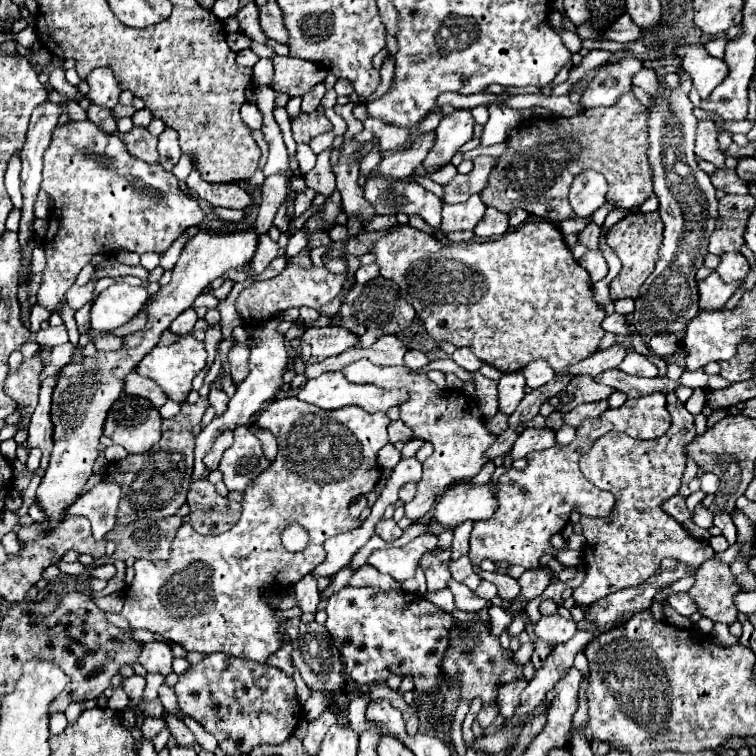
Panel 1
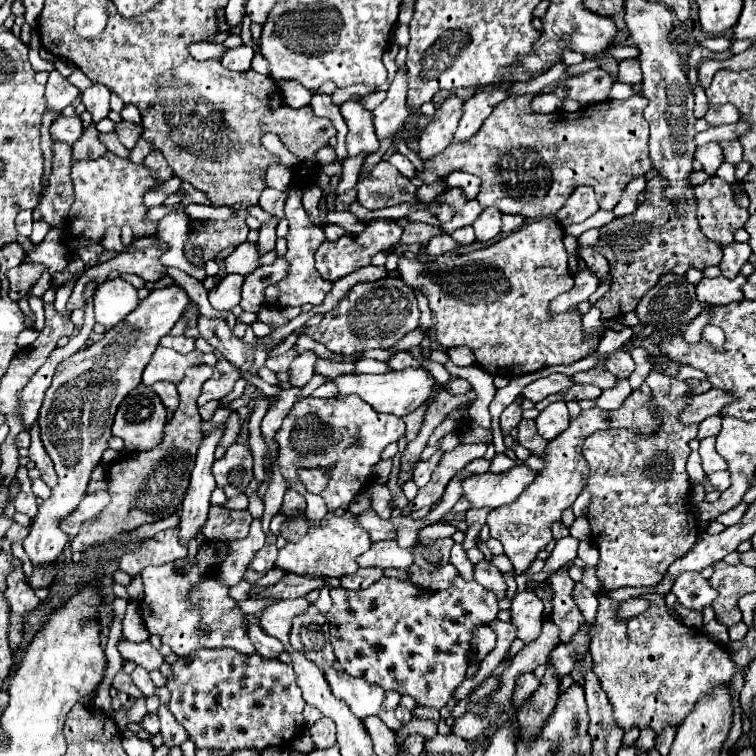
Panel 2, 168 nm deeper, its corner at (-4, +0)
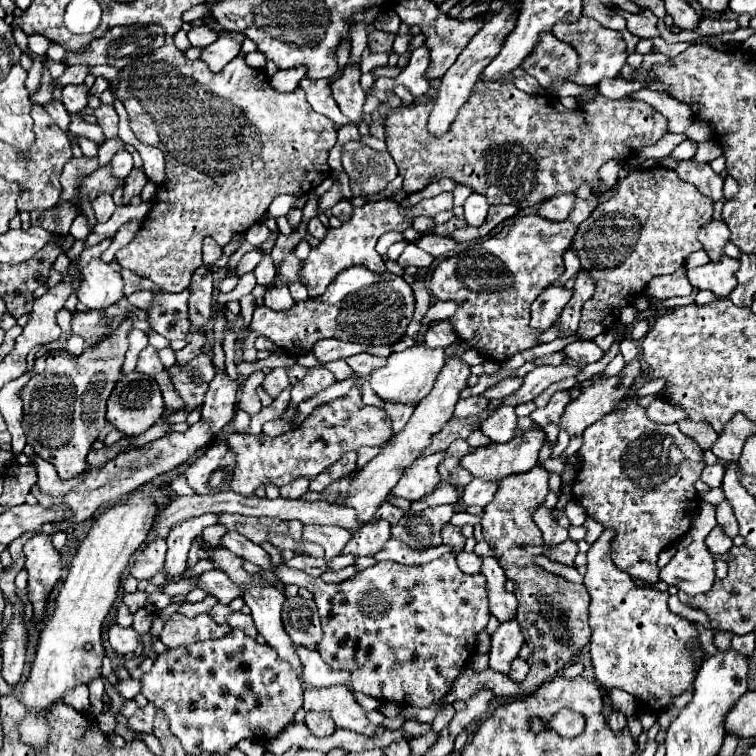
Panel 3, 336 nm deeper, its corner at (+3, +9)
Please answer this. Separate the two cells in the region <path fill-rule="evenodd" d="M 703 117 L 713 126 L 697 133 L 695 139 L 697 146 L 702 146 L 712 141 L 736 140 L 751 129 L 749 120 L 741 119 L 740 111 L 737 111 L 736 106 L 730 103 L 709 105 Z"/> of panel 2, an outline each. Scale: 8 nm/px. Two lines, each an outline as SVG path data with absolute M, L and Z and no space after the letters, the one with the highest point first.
M730 103L720 105L709 105L708 110L703 116L712 125L731 124L741 120L740 111Z
M745 119L731 124L713 125L697 133L695 142L697 146L702 146L712 141L724 142L725 140L736 140L744 136L749 129L751 129L751 123Z

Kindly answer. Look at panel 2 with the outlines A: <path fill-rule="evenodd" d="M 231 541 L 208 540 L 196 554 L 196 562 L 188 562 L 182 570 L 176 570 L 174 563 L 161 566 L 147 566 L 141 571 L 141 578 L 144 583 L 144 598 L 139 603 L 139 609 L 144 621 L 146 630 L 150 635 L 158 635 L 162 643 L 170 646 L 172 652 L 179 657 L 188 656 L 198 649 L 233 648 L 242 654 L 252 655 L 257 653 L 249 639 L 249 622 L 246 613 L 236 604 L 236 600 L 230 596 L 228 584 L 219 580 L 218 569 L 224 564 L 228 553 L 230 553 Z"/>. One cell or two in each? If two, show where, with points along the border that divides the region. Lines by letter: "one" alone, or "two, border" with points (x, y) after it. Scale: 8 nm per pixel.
A: one

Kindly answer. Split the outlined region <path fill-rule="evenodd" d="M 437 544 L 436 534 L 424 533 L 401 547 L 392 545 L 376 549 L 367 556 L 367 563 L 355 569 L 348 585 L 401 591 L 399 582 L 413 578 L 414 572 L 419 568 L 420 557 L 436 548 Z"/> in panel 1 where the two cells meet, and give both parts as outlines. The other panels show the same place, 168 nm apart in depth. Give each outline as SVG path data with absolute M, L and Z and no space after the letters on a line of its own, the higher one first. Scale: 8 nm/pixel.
M424 533L404 546L392 545L374 550L367 556L367 563L382 574L392 576L393 580L405 581L415 576L414 572L419 568L420 557L430 549L436 548L437 544L436 534Z
M368 563L355 569L354 573L352 573L352 576L350 577L348 585L352 587L373 586L401 591L401 586L397 580L393 580L392 576L388 574L382 574L382 572L377 571L377 568L372 567L371 564Z

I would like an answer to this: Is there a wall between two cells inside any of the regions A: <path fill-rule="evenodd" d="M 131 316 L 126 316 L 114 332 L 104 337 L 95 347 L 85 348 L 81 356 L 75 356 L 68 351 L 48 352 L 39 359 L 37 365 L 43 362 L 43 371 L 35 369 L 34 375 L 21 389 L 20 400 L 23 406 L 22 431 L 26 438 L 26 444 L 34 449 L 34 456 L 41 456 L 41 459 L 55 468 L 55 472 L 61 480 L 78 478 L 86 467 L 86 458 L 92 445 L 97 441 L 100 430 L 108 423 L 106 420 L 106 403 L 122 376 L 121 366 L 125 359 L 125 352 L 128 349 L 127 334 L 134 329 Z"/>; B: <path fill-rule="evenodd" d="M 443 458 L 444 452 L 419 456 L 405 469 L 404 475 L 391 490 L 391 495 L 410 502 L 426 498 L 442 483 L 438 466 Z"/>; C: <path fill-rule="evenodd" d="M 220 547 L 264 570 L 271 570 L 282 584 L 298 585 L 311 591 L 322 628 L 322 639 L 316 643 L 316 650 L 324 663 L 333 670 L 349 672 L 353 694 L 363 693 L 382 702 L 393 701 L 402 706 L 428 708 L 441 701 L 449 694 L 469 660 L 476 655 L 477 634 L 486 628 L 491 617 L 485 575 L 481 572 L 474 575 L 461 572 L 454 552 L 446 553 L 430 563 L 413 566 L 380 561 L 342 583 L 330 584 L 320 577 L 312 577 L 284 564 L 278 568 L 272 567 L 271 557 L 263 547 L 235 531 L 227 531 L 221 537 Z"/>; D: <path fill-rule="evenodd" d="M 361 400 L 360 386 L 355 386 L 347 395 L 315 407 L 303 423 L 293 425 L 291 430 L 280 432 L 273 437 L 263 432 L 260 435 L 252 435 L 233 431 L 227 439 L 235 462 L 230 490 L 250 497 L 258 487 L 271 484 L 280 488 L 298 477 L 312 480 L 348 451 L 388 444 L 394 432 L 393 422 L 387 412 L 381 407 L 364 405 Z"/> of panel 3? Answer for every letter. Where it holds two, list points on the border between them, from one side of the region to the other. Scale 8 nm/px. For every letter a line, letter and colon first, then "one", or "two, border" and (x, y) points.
A: one
B: one
C: one
D: one

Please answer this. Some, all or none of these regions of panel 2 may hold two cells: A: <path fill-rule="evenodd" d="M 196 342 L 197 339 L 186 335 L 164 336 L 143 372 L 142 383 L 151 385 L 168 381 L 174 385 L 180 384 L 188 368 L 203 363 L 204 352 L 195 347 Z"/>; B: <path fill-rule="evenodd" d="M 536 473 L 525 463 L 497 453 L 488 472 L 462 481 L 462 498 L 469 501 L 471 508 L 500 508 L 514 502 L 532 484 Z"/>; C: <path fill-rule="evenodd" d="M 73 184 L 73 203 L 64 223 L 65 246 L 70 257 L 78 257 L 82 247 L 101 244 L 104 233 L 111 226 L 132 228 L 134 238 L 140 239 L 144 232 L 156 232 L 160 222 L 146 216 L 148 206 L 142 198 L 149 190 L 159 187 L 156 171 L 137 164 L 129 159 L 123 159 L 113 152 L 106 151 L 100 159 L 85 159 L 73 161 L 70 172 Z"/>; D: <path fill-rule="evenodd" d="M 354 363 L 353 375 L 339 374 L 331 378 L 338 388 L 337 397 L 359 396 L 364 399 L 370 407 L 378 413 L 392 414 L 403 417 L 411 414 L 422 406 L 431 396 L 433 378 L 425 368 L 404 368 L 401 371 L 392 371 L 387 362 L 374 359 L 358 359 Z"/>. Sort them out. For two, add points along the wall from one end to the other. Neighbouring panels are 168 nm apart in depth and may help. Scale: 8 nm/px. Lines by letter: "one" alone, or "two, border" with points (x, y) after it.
A: two, border (159, 346), (169, 347), (181, 353), (187, 353), (196, 348)
B: two, border (518, 463), (504, 471), (489, 471)
C: one
D: two, border (391, 371), (373, 373), (355, 374)

